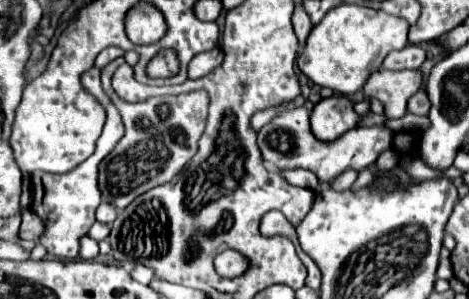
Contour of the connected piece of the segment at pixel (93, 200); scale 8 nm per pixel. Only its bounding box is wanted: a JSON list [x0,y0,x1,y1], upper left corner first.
[31,48,125,258]

